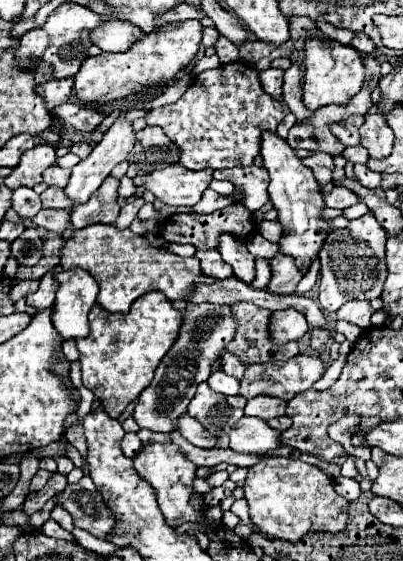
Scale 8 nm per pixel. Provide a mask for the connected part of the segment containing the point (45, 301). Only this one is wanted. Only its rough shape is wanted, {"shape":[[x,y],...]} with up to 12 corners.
{"shape":[[58,265],[46,272],[40,288],[26,298],[28,306],[38,310],[54,306]]}

